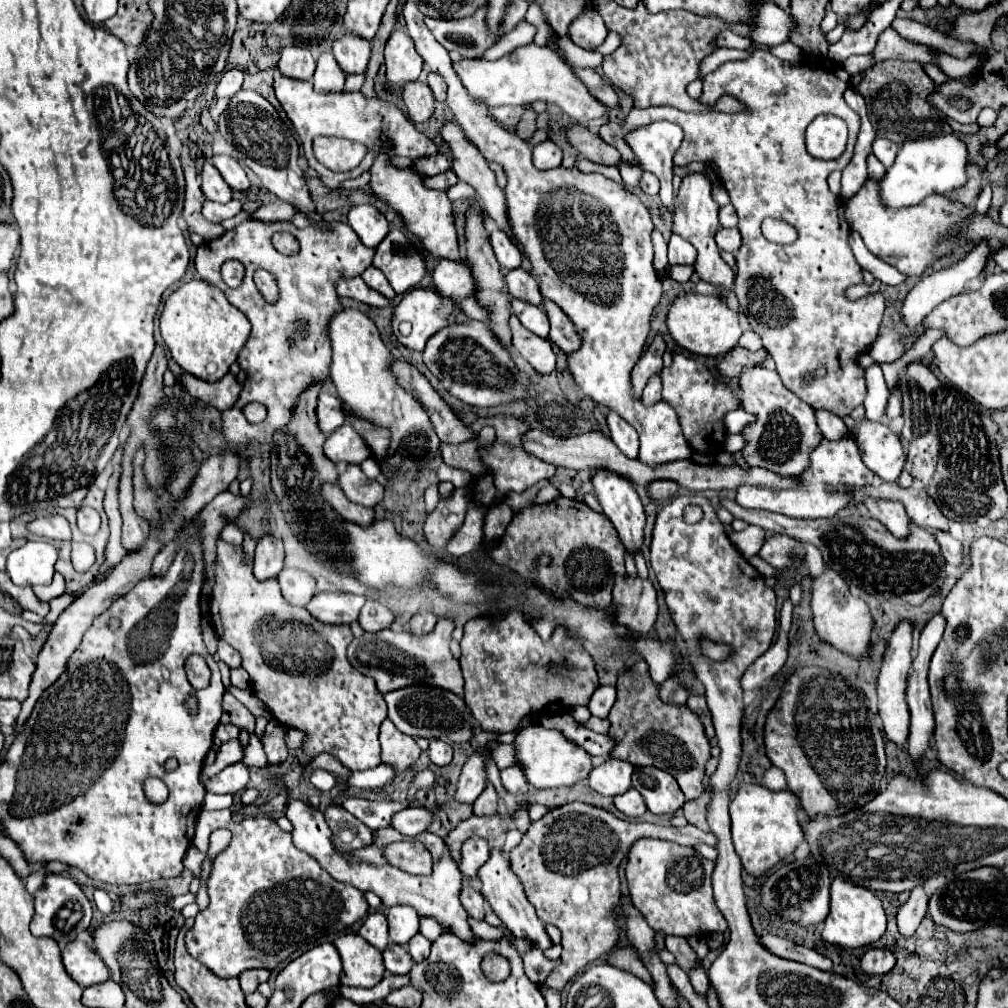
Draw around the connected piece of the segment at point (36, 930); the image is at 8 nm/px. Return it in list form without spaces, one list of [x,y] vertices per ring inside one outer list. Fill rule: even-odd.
[[[46,875],[44,885],[36,891],[34,895],[36,903],[36,913],[30,923],[30,931],[36,937],[52,937],[60,943],[72,941],[72,931],[70,933],[60,933],[56,927],[58,921],[58,911],[70,903],[80,903],[82,905],[82,919],[74,927],[76,933],[86,931],[92,919],[92,905],[82,893],[82,889],[76,885],[72,877],[66,875]]]

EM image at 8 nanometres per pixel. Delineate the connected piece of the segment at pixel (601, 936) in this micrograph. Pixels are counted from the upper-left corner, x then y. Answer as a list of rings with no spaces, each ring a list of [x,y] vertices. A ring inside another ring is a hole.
[[[572,801],[572,803],[566,803],[562,807],[548,811],[540,821],[532,823],[530,829],[524,833],[520,845],[516,845],[510,851],[512,871],[520,877],[522,885],[524,885],[524,893],[526,893],[528,901],[534,905],[536,915],[544,923],[552,923],[562,931],[562,957],[560,957],[562,961],[558,967],[554,967],[554,973],[550,973],[550,977],[544,981],[544,985],[548,989],[562,993],[564,987],[580,971],[584,971],[590,963],[604,957],[608,951],[612,951],[618,945],[620,917],[616,911],[618,911],[618,903],[620,903],[620,895],[622,895],[620,879],[618,879],[618,865],[630,853],[630,847],[634,845],[634,841],[638,841],[642,837],[666,839],[666,841],[674,841],[674,843],[682,843],[682,845],[690,845],[690,847],[694,847],[700,841],[708,843],[712,847],[716,845],[714,843],[716,837],[712,833],[704,833],[704,831],[696,829],[694,825],[662,827],[662,825],[652,825],[652,823],[630,823],[630,821],[618,819],[616,815],[612,815],[610,811],[606,811],[602,807],[594,807],[594,805],[588,805],[582,801]],[[576,885],[582,885],[588,891],[588,901],[584,901],[584,903],[574,901],[572,889]]]

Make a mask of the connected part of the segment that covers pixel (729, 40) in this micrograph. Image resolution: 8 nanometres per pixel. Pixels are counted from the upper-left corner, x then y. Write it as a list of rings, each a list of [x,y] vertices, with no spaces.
[[[722,31],[716,37],[716,47],[734,47],[734,49],[748,49],[752,45],[752,41],[748,37],[742,37],[738,33],[732,31]]]

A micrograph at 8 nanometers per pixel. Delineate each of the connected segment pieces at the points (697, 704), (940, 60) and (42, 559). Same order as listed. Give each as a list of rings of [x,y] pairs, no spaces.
[[[690,695],[686,705],[702,719],[706,737],[708,737],[708,739],[714,739],[714,727],[708,705],[706,704],[706,697],[704,697],[704,695]]]
[[[936,49],[936,65],[950,78],[959,78],[972,76],[978,67],[978,59],[972,55],[972,51],[968,53],[967,59],[958,59]]]
[[[28,541],[8,555],[6,573],[14,585],[50,583],[58,551],[46,541]]]

